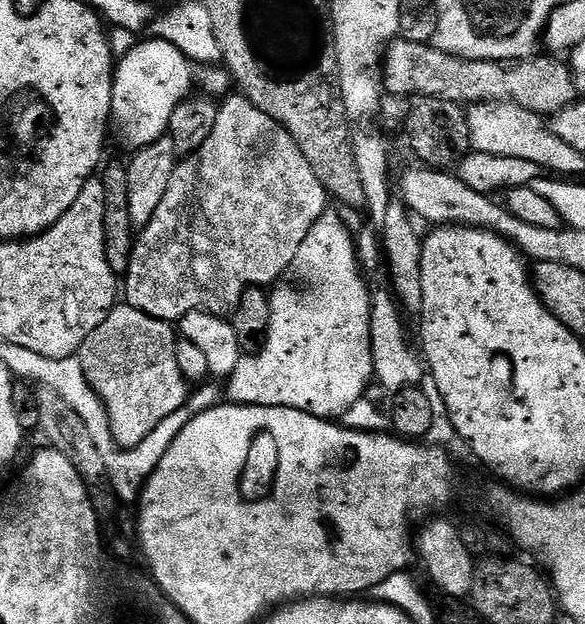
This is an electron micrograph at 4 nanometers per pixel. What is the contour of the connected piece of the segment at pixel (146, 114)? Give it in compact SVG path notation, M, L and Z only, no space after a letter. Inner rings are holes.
M146 38L143 44L135 43L134 49L117 61L114 72L110 116L117 140L138 151L164 136L172 112L193 91L195 68L195 62L172 42Z

